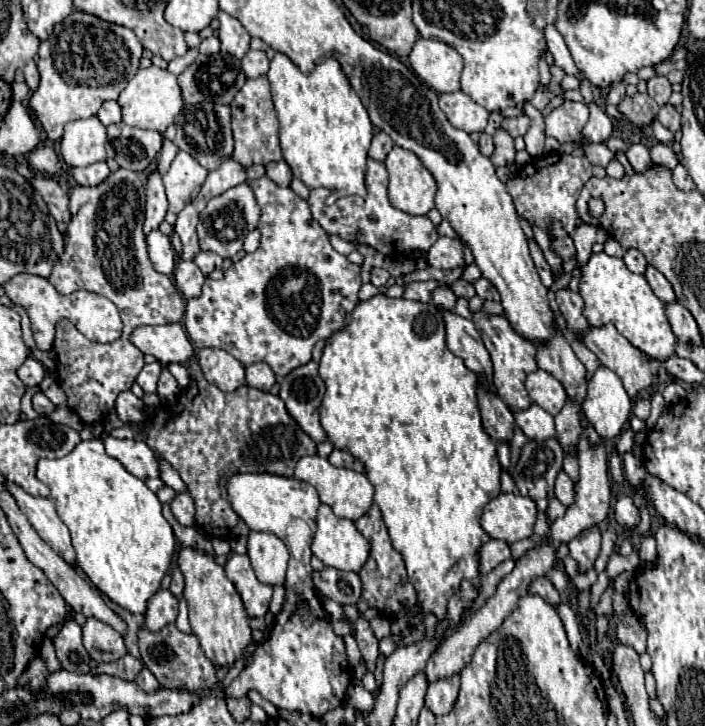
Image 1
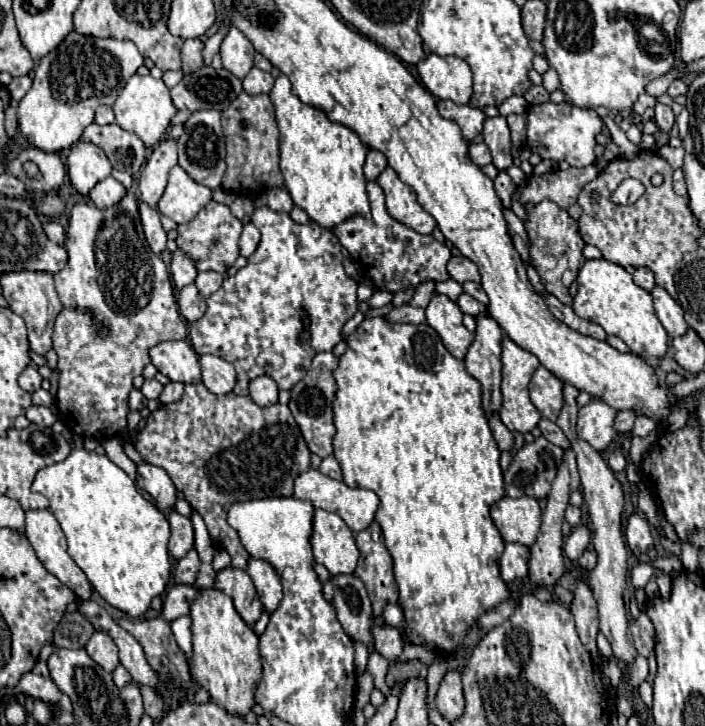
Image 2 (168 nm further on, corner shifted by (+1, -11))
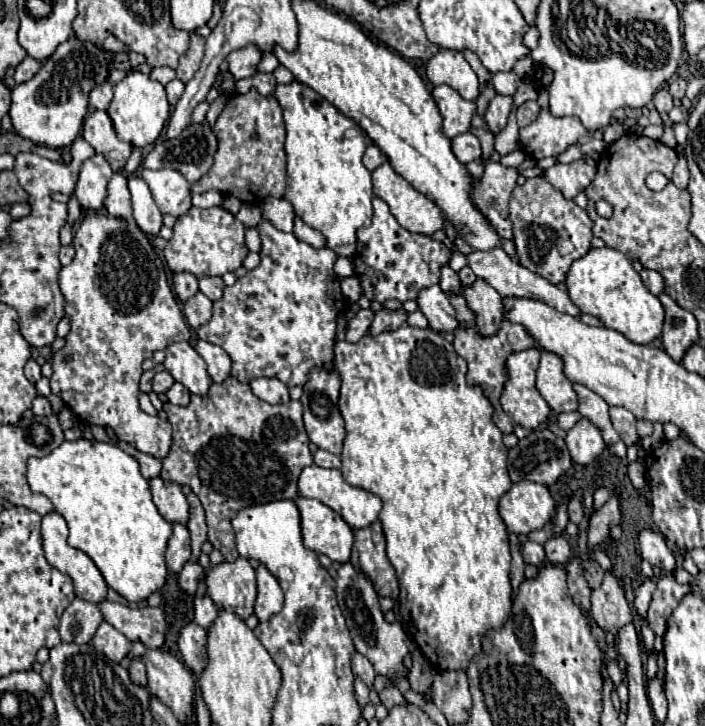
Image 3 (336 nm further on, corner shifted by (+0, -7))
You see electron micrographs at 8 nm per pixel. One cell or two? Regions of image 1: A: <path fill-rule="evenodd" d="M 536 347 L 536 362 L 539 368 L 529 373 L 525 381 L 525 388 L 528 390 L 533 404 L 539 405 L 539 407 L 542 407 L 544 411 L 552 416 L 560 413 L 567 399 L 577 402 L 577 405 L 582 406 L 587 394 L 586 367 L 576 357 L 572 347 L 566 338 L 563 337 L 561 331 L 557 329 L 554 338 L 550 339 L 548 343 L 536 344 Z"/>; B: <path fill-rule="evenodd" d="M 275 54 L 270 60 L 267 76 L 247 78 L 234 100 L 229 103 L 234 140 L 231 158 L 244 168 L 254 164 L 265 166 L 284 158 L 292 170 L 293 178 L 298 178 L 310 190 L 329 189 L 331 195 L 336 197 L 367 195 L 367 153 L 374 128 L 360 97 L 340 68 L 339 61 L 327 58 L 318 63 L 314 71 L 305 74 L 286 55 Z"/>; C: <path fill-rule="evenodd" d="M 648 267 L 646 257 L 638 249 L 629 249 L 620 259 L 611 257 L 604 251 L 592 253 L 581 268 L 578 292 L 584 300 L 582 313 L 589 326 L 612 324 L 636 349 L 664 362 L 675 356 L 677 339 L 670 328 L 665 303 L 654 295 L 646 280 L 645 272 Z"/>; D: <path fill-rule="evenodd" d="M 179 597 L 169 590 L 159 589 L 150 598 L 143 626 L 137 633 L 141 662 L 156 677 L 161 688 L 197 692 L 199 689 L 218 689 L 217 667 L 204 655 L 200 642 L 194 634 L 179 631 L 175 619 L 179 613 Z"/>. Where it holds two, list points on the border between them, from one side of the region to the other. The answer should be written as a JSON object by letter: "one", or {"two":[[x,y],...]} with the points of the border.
{"A":{"two":[[539,368],[549,372],[561,384],[567,398]]},"B":{"two":[[267,76],[270,97],[277,116],[280,154],[283,157]]},"C":{"two":[[623,258],[623,262],[629,270],[644,275]]},"D":{"two":[[174,623],[169,622],[155,631],[142,626]]}}

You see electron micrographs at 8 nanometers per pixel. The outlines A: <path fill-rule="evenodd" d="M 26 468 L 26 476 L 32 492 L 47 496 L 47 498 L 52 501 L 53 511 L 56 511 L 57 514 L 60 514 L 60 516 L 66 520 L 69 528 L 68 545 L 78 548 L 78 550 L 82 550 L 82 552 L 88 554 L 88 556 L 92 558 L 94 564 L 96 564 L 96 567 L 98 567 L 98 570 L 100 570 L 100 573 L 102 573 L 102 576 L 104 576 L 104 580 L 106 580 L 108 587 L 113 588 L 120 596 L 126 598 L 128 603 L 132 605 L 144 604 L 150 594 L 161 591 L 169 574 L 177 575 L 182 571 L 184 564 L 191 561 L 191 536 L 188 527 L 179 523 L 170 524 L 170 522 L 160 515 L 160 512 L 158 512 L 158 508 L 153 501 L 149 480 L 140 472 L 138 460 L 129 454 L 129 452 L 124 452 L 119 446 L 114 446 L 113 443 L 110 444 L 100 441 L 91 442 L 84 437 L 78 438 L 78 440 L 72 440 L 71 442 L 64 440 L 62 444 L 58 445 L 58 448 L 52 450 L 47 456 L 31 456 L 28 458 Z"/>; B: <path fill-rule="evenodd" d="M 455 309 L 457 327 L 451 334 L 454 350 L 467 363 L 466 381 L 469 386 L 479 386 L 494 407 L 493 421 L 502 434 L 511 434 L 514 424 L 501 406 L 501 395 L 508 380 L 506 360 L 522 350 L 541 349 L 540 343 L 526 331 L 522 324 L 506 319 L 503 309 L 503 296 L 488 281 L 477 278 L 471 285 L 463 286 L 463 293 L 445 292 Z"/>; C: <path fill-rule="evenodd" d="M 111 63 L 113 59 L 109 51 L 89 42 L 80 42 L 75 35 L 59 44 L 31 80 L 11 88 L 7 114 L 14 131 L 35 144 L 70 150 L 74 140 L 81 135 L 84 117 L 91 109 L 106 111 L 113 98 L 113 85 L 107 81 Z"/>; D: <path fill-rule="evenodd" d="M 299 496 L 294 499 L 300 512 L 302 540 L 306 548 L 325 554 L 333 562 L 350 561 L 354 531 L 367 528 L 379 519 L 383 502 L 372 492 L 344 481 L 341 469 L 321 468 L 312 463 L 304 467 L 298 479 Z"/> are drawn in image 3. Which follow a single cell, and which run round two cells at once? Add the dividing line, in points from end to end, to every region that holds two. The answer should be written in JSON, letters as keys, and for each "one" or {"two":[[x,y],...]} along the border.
{"A":{"two":[[173,524],[164,553],[165,568],[169,573]]},"B":{"two":[[463,293],[466,303],[475,313],[475,324],[484,335],[494,333],[504,316]]},"C":{"two":[[106,81],[98,82],[90,89],[87,95],[88,107],[90,109]]},"D":{"two":[[299,495],[319,499],[331,507],[353,531]]}}

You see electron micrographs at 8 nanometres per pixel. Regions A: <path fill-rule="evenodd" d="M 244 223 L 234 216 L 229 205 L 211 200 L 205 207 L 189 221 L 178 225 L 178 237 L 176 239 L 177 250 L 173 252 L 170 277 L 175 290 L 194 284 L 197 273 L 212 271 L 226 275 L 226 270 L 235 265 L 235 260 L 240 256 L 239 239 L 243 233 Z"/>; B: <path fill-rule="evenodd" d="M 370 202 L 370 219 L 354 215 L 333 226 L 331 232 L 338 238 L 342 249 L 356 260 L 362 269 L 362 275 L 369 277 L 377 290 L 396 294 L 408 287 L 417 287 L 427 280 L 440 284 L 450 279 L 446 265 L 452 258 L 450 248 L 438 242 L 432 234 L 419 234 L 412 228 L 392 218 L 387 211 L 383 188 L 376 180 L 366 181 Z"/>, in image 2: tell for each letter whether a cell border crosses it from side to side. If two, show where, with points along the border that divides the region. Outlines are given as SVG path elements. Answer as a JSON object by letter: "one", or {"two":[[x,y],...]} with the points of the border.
{"A":{"two":[[179,248],[186,253],[198,271]]},"B":"one"}

